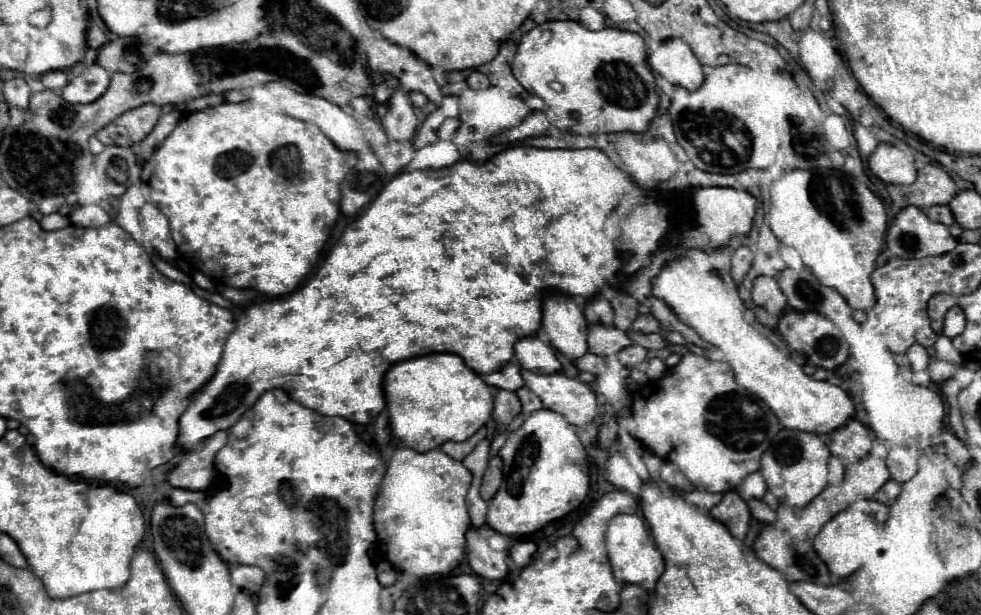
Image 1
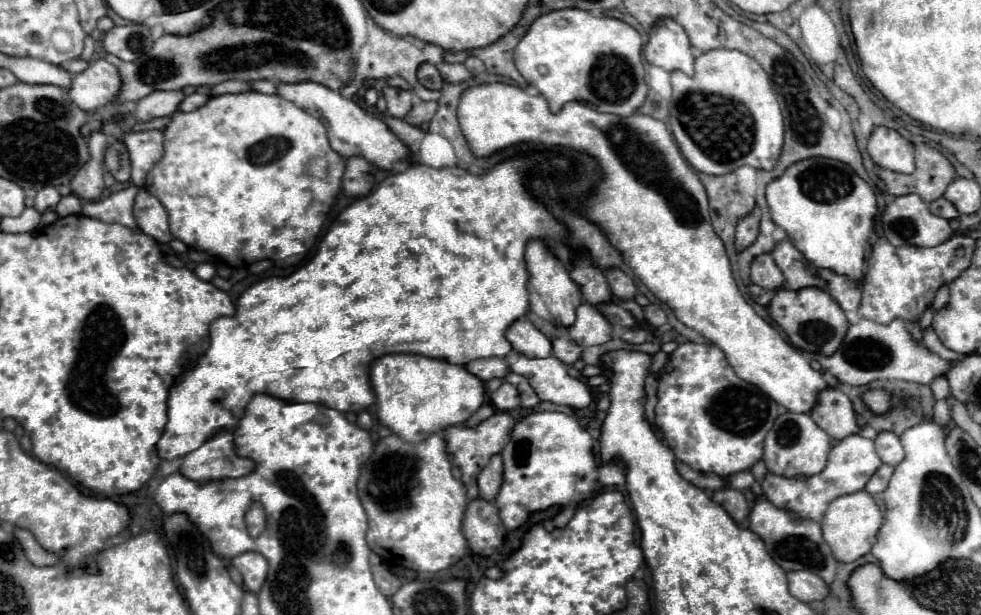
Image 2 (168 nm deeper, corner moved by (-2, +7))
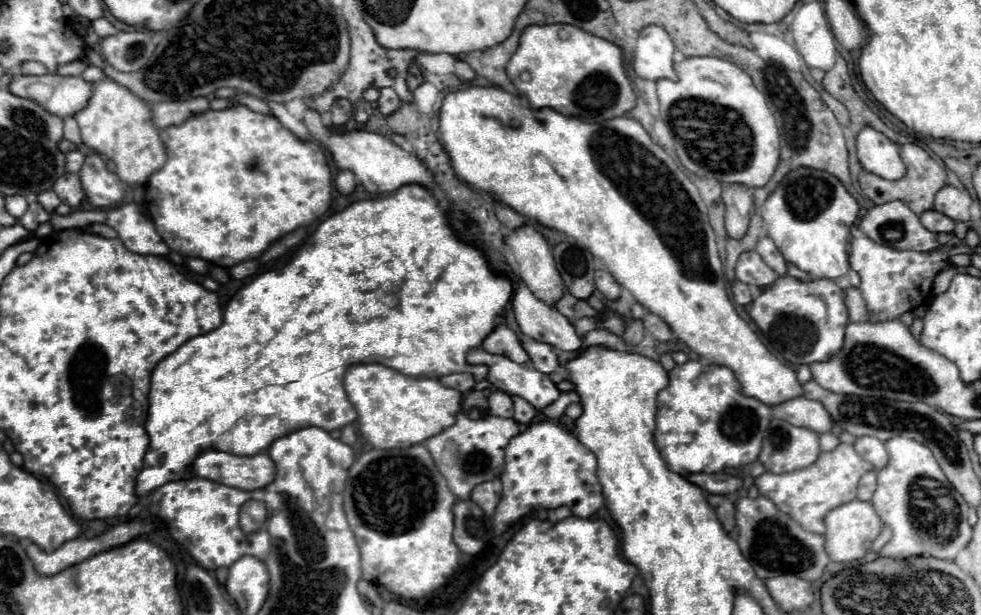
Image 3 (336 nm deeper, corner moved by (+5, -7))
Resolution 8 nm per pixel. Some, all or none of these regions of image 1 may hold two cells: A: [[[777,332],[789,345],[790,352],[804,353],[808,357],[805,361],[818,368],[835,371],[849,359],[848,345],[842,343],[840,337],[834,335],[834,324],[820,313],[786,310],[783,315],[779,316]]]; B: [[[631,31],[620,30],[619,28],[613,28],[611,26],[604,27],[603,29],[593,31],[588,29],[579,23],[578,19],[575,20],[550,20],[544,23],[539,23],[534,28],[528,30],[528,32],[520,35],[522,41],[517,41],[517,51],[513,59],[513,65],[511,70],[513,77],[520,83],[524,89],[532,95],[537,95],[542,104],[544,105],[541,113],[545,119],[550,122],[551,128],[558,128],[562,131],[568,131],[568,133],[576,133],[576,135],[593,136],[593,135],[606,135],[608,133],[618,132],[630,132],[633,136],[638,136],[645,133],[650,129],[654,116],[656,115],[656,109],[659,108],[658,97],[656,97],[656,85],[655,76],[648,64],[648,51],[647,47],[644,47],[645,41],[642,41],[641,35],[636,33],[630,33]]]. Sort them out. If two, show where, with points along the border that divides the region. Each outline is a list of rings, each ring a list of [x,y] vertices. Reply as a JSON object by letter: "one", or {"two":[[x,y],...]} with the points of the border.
{"A":"one","B":"one"}

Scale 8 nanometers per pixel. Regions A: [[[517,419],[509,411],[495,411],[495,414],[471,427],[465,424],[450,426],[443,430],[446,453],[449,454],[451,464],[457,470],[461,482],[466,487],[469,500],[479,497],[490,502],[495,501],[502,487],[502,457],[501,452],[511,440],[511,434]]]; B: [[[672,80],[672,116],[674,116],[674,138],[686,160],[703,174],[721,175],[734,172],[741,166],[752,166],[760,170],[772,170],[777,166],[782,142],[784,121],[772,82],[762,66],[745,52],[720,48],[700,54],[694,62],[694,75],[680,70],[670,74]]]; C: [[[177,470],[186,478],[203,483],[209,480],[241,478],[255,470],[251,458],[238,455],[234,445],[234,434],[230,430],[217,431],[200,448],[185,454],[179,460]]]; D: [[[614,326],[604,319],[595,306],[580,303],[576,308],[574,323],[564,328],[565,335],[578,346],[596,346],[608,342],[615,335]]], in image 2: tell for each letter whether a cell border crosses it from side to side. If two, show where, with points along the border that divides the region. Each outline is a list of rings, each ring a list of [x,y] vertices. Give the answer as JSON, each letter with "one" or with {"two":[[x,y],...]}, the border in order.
{"A":{"two":[[500,455],[497,453],[477,474],[476,485],[479,496]]},"B":"one","C":"one","D":"one"}

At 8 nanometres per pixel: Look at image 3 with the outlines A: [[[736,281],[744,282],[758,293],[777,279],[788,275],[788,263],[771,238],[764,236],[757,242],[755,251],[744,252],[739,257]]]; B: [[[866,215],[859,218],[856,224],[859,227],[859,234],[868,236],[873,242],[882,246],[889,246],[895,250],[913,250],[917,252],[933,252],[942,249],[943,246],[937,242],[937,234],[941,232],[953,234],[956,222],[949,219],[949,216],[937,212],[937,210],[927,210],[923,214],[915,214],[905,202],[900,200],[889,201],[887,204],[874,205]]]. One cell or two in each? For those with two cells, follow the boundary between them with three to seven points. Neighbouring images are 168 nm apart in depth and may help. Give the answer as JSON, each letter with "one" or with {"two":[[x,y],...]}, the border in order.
{"A":{"two":[[755,251],[767,264],[779,277]]},"B":{"two":[[920,215],[920,221],[936,234]]}}

